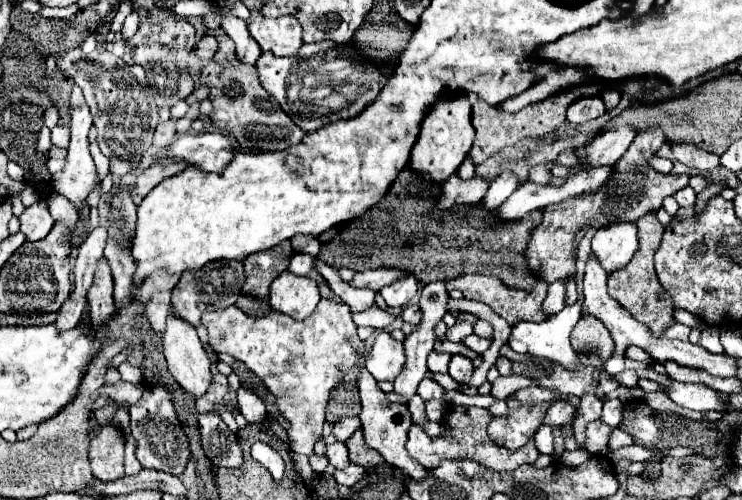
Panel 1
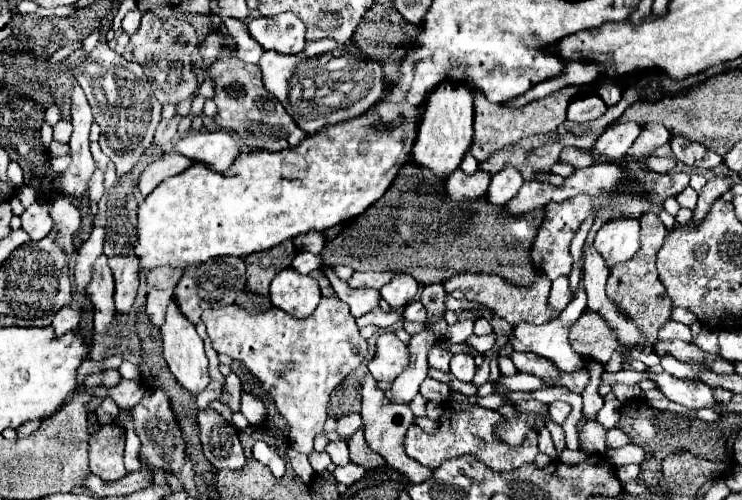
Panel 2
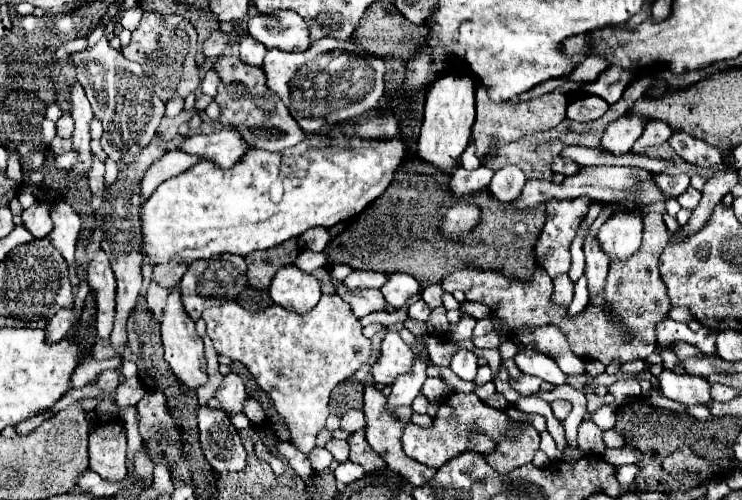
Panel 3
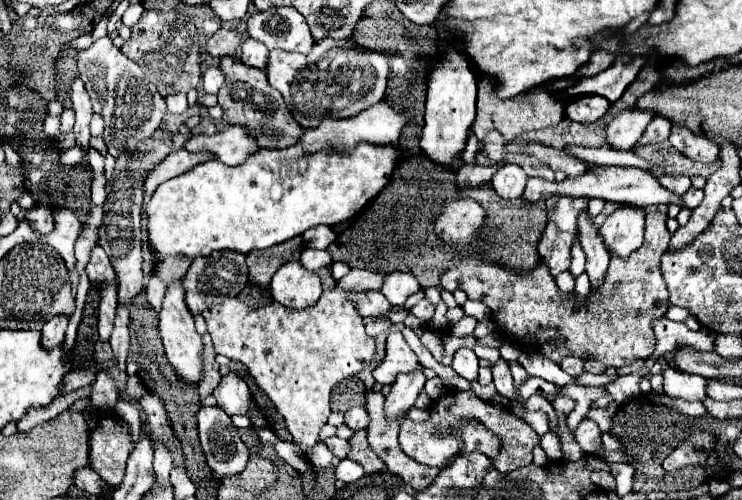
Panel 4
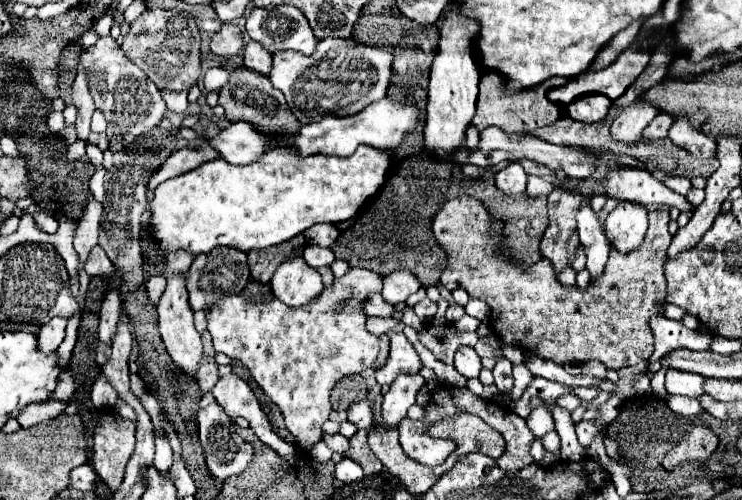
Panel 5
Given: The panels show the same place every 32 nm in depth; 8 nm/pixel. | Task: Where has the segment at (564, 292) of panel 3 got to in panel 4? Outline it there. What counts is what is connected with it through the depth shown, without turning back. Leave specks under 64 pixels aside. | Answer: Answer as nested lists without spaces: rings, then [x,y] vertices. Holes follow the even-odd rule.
[[[570,270],[558,274],[558,276],[556,276],[556,282],[558,282],[558,288],[560,288],[562,292],[572,292],[572,290],[574,290],[574,276],[572,276]]]

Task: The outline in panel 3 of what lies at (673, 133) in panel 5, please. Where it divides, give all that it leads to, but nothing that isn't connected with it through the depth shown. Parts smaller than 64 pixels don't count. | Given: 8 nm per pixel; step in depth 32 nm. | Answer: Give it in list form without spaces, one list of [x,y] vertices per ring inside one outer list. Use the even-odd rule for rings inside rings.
[[[674,130],[674,136],[670,138],[670,146],[688,162],[692,164],[700,164],[700,166],[714,166],[722,162],[720,150],[714,148],[712,144],[704,142],[704,140],[696,140],[692,138],[688,132],[684,130]],[[678,134],[686,134],[688,138],[674,138]]]

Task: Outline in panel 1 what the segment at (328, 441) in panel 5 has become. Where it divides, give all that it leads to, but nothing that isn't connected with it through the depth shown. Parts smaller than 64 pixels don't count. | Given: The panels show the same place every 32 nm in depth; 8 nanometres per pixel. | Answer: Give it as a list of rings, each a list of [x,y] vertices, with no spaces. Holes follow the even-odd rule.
[[[334,442],[326,448],[326,456],[334,468],[346,468],[350,464],[348,460],[348,448],[344,442]]]

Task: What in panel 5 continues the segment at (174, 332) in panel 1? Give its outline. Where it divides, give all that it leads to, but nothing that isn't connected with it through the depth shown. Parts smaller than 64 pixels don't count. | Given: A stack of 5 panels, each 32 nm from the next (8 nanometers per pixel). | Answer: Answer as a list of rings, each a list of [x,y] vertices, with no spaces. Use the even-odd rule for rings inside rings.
[[[176,272],[168,278],[166,290],[160,296],[158,302],[158,324],[160,324],[160,336],[164,340],[164,346],[170,354],[170,358],[174,360],[174,364],[188,376],[196,376],[196,364],[200,362],[202,356],[202,342],[200,342],[200,334],[194,328],[194,320],[192,320],[192,308],[188,304],[188,290],[186,290],[186,276]]]

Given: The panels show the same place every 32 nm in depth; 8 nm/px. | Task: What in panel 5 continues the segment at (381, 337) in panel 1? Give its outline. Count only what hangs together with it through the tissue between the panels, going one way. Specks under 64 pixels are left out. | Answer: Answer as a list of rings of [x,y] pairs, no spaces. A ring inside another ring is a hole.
[[[396,332],[390,334],[390,356],[388,362],[376,372],[376,380],[380,386],[390,386],[400,374],[418,374],[420,368],[422,360],[416,348],[402,332]]]

